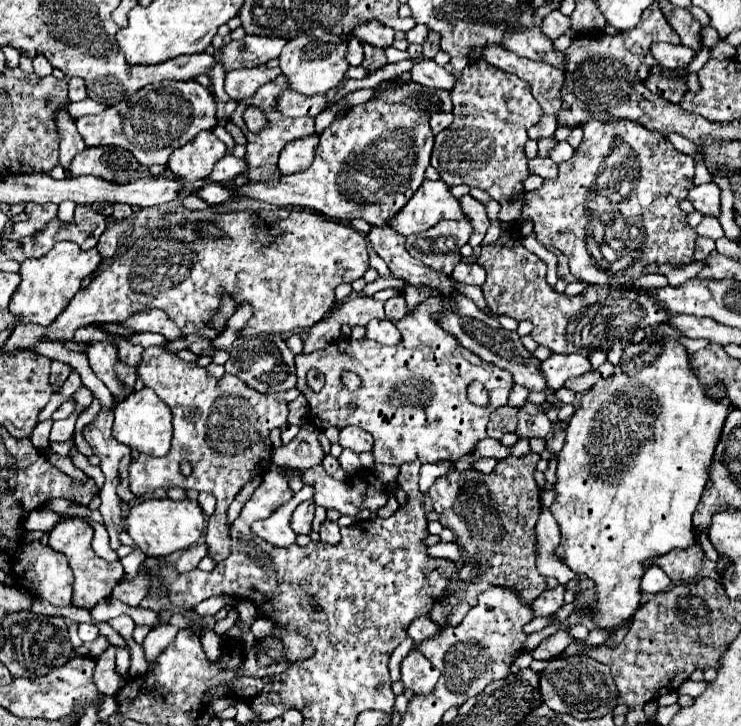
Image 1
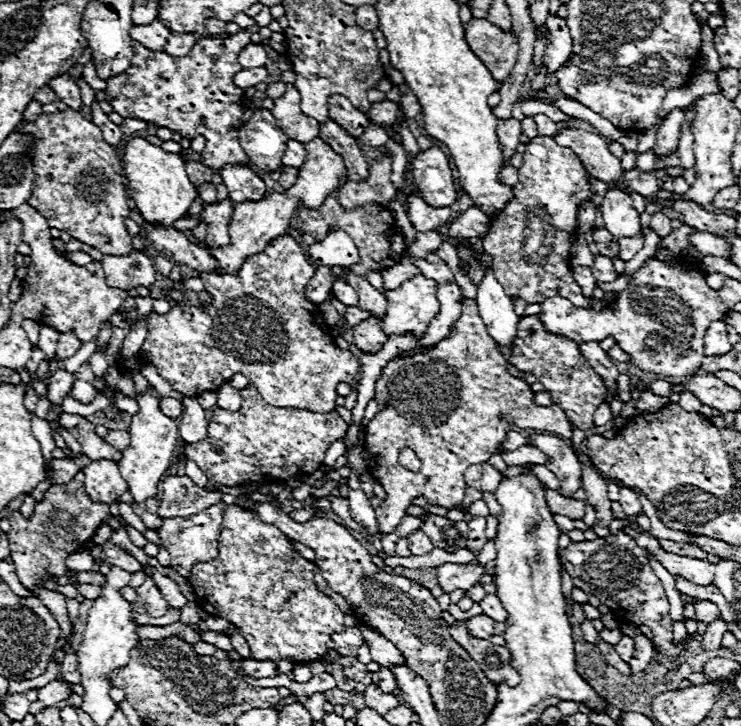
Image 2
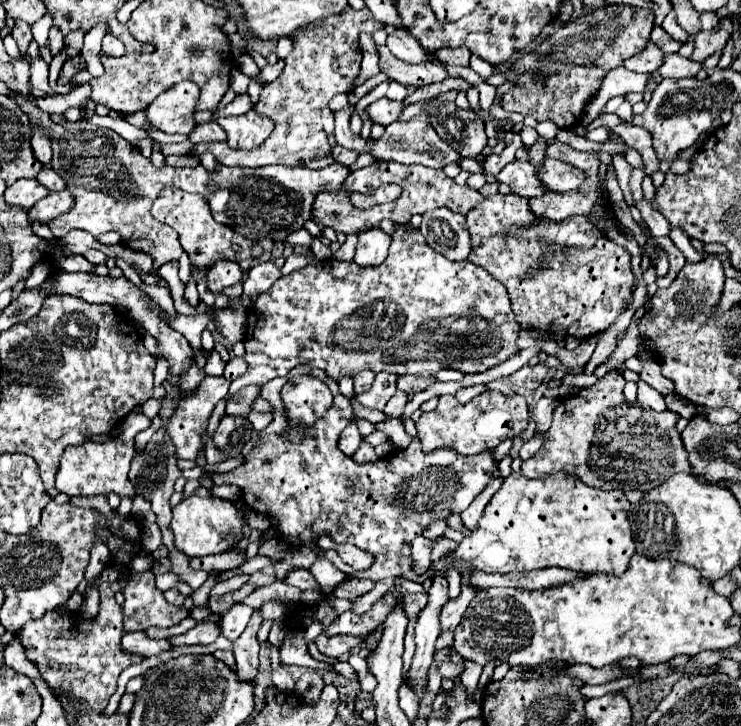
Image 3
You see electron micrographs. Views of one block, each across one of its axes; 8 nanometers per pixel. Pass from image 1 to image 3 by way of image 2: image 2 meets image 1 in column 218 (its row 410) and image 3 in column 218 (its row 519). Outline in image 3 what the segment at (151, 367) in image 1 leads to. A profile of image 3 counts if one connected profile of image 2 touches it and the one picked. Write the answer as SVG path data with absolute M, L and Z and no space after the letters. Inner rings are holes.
M206 376L196 394L186 398L186 400L180 400L174 414L170 416L170 420L166 422L166 434L168 438L172 440L174 448L176 448L176 458L186 458L186 460L196 460L196 456L200 452L204 452L204 442L202 442L202 434L204 434L204 428L208 426L208 420L216 408L216 404L224 398L228 398L228 388L230 388L230 382L224 378L224 376Z

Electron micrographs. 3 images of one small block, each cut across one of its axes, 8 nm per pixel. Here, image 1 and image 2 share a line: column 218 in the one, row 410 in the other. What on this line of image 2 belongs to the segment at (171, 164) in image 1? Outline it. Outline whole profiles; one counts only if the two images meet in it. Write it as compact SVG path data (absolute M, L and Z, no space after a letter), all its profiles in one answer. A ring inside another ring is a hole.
M150 388L146 394L138 394L136 400L140 404L140 412L132 416L130 424L132 444L126 450L122 450L122 458L118 464L124 480L128 482L132 502L144 502L158 494L158 482L174 462L174 450L178 442L178 420L172 420L160 412L158 392L154 388Z

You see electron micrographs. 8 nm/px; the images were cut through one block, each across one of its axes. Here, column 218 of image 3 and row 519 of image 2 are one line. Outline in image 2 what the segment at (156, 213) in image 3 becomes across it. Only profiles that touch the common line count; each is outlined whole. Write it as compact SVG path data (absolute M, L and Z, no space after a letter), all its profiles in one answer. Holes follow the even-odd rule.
M228 506L224 510L222 522L222 544L218 546L218 560L194 564L190 570L188 582L194 586L198 606L212 614L230 620L240 626L240 634L250 644L252 656L256 660L282 660L290 658L292 662L310 662L322 658L328 650L334 650L330 640L332 632L344 632L342 610L314 586L312 562L304 560L294 548L292 542L272 524L264 524L254 512L242 510L240 506Z

